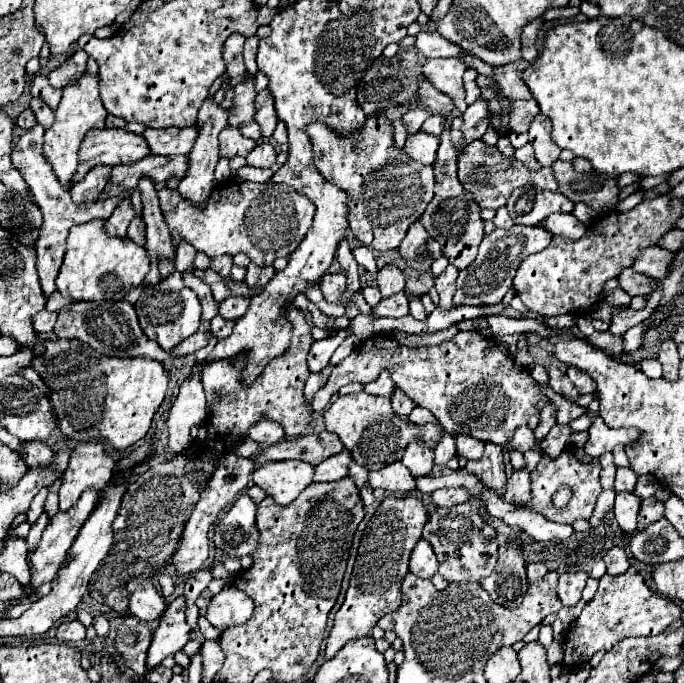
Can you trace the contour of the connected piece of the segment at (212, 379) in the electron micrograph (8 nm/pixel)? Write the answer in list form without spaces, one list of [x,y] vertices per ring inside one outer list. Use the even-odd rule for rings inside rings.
[[[290,309],[286,317],[294,325],[292,345],[288,347],[288,351],[282,357],[270,361],[264,367],[262,375],[254,381],[254,385],[244,387],[242,381],[240,381],[240,371],[246,363],[246,355],[236,357],[232,363],[230,361],[214,361],[214,363],[204,367],[202,385],[204,385],[206,399],[208,399],[212,413],[204,421],[204,425],[208,427],[206,441],[194,443],[196,459],[202,457],[204,451],[210,453],[210,455],[230,453],[234,449],[234,445],[246,435],[246,431],[260,419],[278,421],[284,427],[288,437],[302,435],[304,429],[308,427],[308,423],[312,421],[312,411],[310,411],[310,405],[304,397],[304,383],[310,375],[308,365],[306,365],[306,357],[308,357],[308,351],[310,351],[310,345],[314,343],[314,339],[310,335],[310,325],[306,323],[300,309]],[[216,393],[220,393],[222,397],[216,399]]]

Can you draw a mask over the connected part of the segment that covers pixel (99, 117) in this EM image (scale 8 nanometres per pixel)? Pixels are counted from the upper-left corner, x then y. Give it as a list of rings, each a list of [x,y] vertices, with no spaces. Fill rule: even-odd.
[[[84,73],[76,83],[66,85],[62,93],[62,101],[56,109],[56,121],[44,135],[44,157],[52,165],[58,181],[64,187],[70,187],[72,183],[72,175],[76,173],[76,167],[78,167],[78,147],[86,137],[86,133],[94,127],[104,129],[104,121],[108,113],[100,101],[98,83],[100,83],[100,75]]]

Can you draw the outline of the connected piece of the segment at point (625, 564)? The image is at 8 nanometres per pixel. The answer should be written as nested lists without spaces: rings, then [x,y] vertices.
[[[624,543],[616,545],[614,549],[610,549],[604,557],[604,563],[606,563],[606,573],[608,575],[620,575],[624,573],[624,569],[630,567],[630,561],[626,557],[626,549],[624,549]]]

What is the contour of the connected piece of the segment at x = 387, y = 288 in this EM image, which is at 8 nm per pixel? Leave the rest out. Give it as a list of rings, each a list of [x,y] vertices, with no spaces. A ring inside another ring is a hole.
[[[384,265],[380,271],[378,271],[378,289],[382,291],[382,297],[390,297],[394,293],[400,293],[404,291],[404,275],[402,271],[396,267],[396,265]]]

